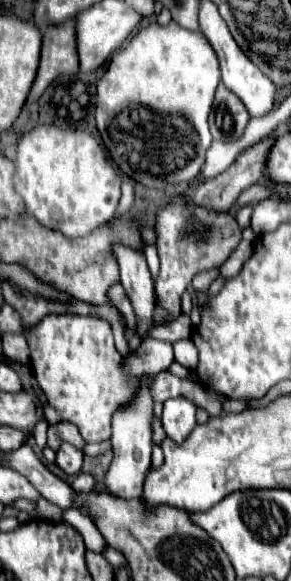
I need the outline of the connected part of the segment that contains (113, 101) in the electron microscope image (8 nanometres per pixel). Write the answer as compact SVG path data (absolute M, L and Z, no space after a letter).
M173 22L169 26L149 24L141 28L131 42L113 54L105 74L97 82L97 130L107 146L111 160L137 184L147 188L167 188L185 180L193 180L203 164L205 152L211 146L211 132L207 126L209 108L213 104L215 88L221 80L219 64L213 48L197 32L189 32Z

